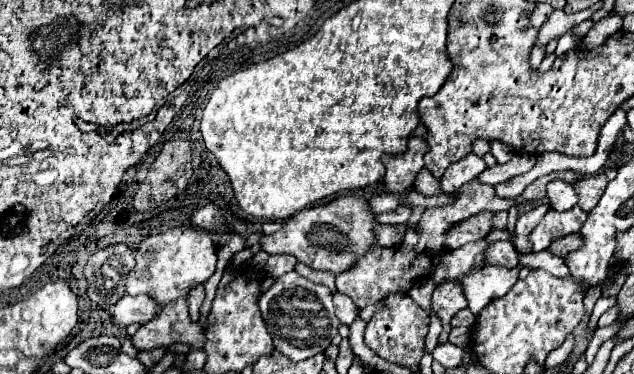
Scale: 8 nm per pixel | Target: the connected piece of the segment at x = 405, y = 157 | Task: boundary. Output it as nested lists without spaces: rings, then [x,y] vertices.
[[[410,136],[406,152],[396,154],[396,156],[390,156],[390,154],[384,156],[382,158],[382,164],[386,168],[386,174],[382,178],[384,186],[394,194],[402,194],[404,190],[408,190],[414,182],[414,176],[424,166],[422,156],[426,152],[428,152],[426,140]]]

